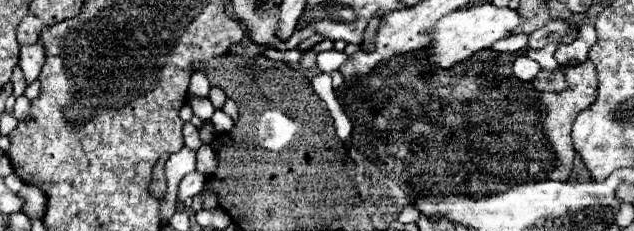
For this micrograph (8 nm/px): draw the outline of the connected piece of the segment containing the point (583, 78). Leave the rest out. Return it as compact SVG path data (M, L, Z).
M589 60L579 64L579 66L567 66L567 68L563 68L563 72L567 74L569 88L559 92L559 94L547 92L547 94L541 94L541 98L539 98L539 104L545 106L545 114L543 114L545 134L551 140L551 144L555 146L555 150L557 150L557 154L561 158L561 166L551 174L553 180L567 180L569 178L573 158L575 158L575 148L573 148L573 142L571 142L571 126L573 126L577 114L581 110L589 108L597 98L597 74L595 74L595 66Z

